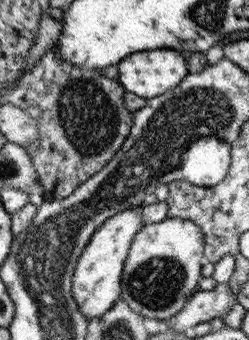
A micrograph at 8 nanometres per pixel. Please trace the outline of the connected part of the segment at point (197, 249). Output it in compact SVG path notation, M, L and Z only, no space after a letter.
M167 218L143 225L132 239L124 262L120 298L141 317L166 322L199 290L203 256L204 234L193 220Z

